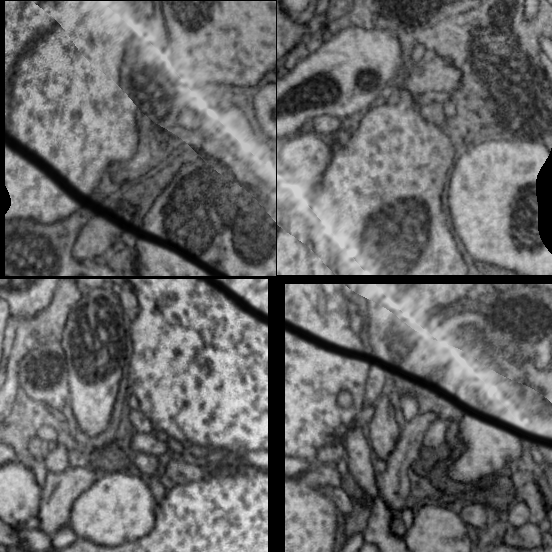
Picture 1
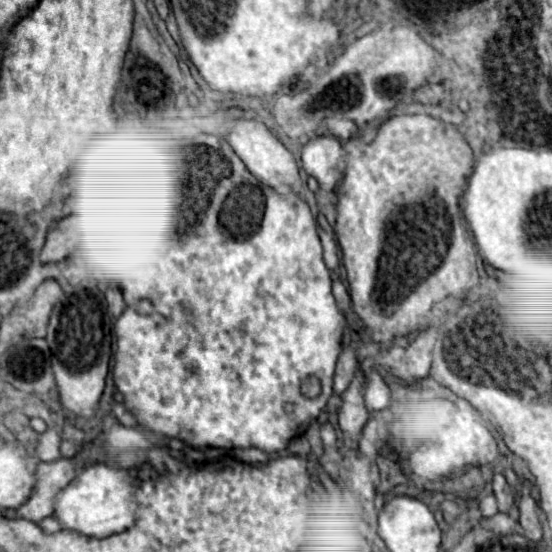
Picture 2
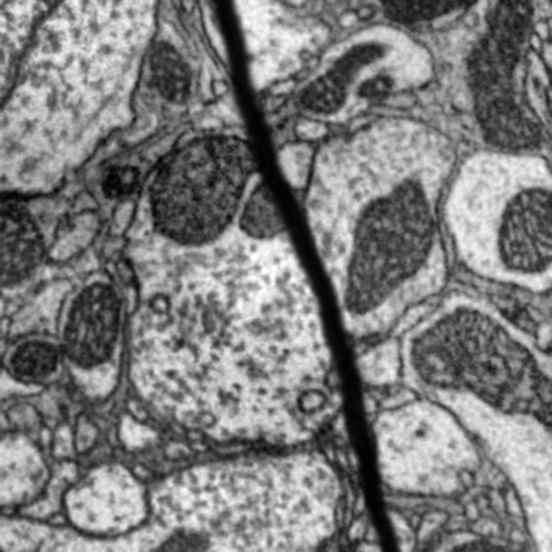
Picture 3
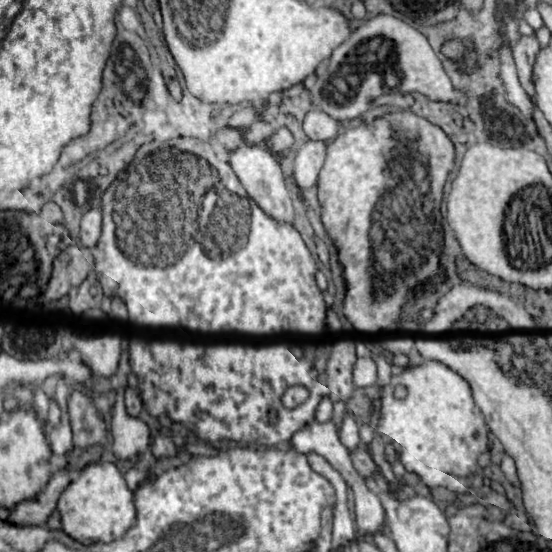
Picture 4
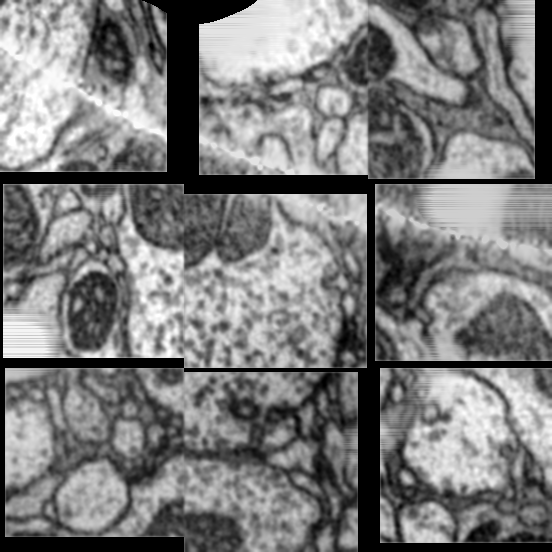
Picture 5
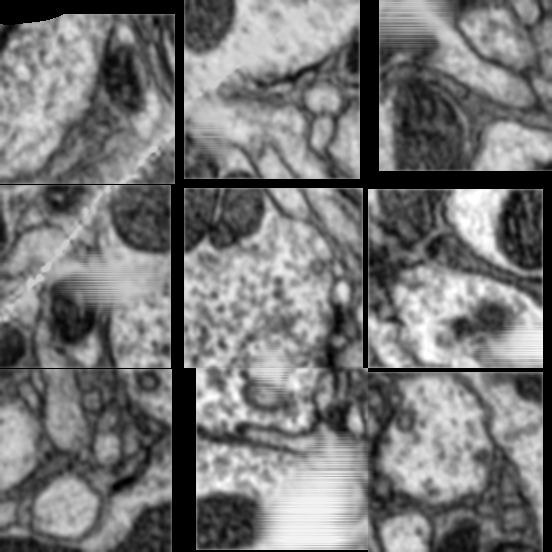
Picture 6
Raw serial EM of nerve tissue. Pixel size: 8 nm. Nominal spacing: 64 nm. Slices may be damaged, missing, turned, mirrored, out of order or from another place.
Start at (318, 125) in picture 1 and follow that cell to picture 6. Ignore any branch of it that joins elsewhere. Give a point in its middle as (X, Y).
(322, 98)

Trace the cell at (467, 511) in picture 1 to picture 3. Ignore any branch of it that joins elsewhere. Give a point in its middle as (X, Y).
(433, 522)

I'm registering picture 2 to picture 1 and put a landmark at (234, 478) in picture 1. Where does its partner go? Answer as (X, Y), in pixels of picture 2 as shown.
(220, 474)

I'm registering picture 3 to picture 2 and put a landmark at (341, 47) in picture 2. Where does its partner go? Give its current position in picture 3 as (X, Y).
(317, 53)

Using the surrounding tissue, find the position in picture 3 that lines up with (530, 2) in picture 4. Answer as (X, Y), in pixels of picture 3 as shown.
(532, 4)

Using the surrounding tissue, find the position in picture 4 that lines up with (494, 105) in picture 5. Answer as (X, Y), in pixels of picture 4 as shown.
(508, 114)

